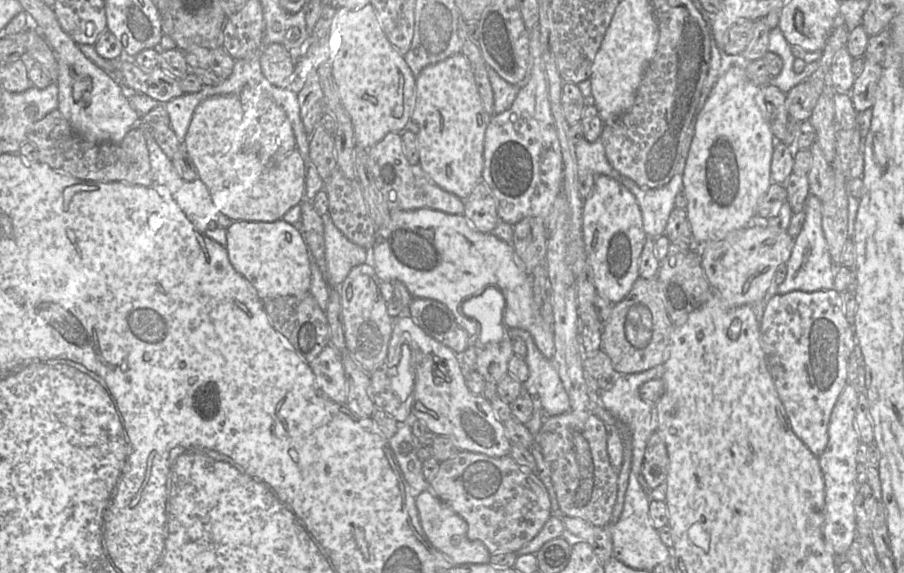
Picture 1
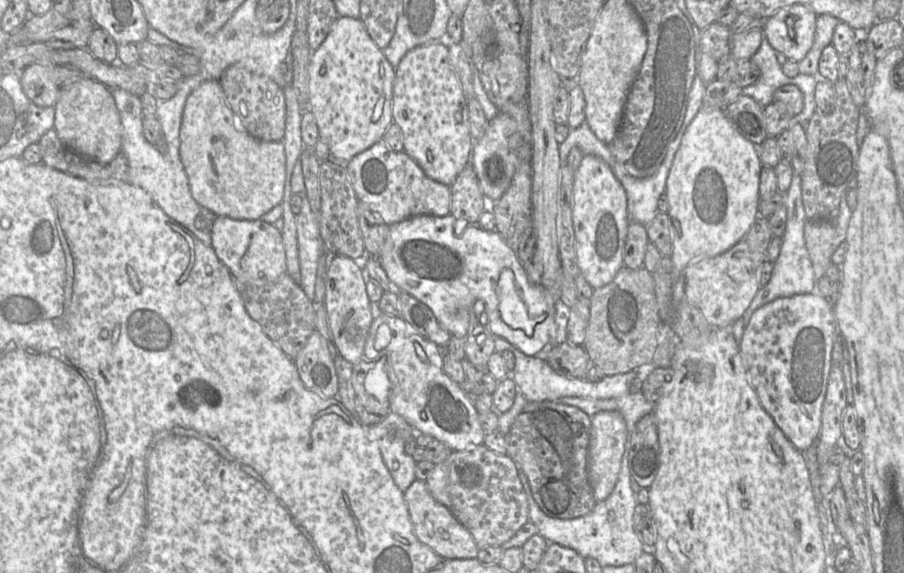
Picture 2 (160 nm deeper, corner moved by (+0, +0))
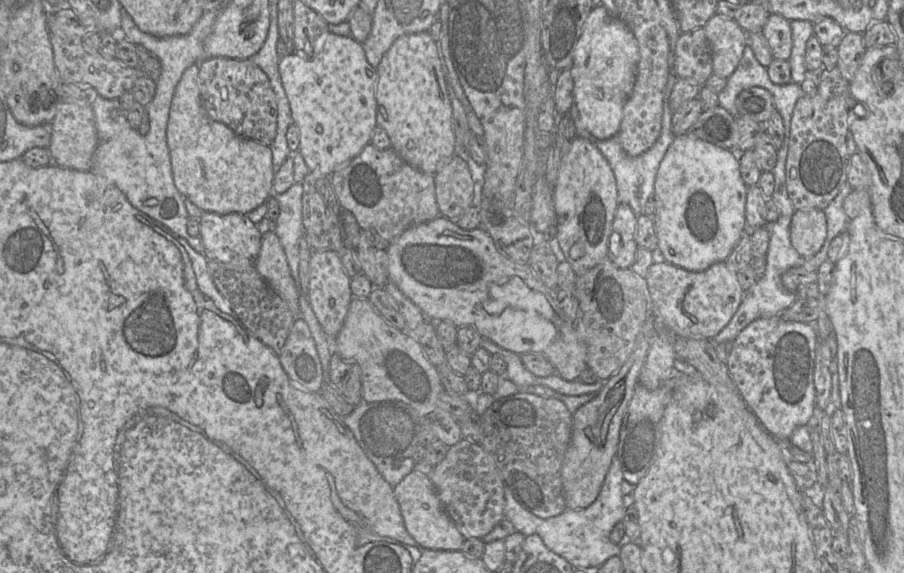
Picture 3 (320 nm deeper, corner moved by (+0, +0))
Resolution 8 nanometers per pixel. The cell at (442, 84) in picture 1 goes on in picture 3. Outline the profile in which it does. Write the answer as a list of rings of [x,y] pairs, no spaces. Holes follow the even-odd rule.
[[[426,31],[404,34],[393,42],[376,69],[376,121],[387,132],[392,144],[390,149],[416,169],[434,175],[441,163],[455,154],[452,105],[436,41]]]

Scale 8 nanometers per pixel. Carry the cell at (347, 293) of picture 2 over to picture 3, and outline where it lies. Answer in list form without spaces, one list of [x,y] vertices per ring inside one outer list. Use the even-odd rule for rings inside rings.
[[[331,250],[316,251],[311,255],[308,300],[310,306],[328,335],[332,355],[335,353],[335,339],[343,328],[353,295],[350,290],[351,277],[346,273],[340,255]]]

